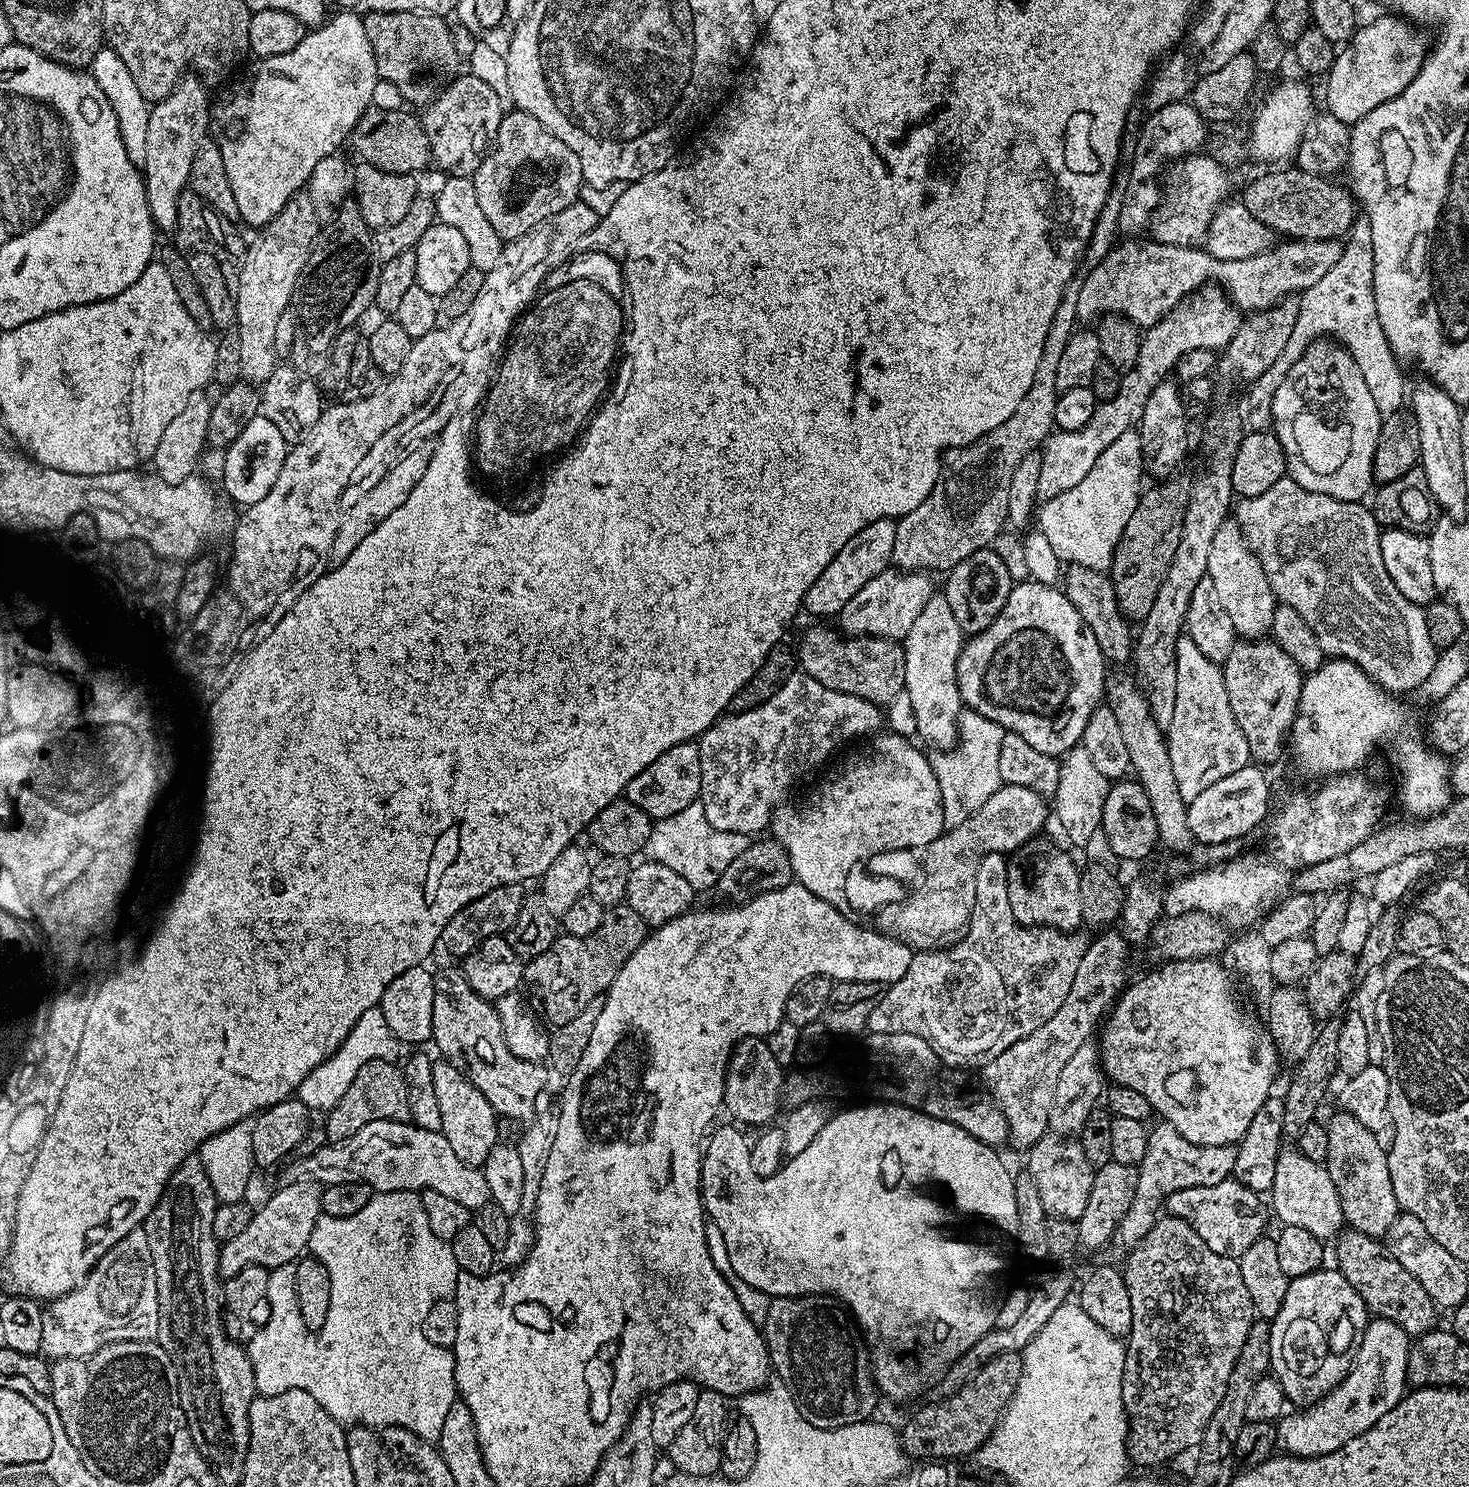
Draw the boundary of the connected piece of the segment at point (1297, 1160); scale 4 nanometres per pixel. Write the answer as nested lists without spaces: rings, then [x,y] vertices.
[[[1281,1147],[1277,1154],[1277,1174],[1274,1176],[1270,1191],[1270,1208],[1280,1219],[1281,1225],[1302,1226],[1302,1230],[1310,1230],[1322,1242],[1340,1236],[1346,1221],[1342,1214],[1342,1202],[1338,1198],[1338,1190],[1334,1182],[1330,1182],[1330,1174],[1324,1164],[1310,1162],[1299,1147]]]

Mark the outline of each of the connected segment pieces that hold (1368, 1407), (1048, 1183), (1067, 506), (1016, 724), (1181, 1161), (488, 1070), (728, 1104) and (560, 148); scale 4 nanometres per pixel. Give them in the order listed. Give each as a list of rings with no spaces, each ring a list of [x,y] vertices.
[[[1381,1318],[1369,1319],[1366,1330],[1362,1334],[1362,1342],[1356,1347],[1356,1355],[1352,1358],[1352,1368],[1346,1374],[1344,1383],[1341,1387],[1330,1390],[1330,1394],[1326,1394],[1318,1403],[1311,1406],[1301,1407],[1299,1410],[1292,1410],[1296,1412],[1289,1411],[1287,1415],[1283,1417],[1275,1425],[1276,1438],[1279,1447],[1283,1449],[1287,1455],[1290,1456],[1302,1456],[1305,1454],[1311,1454],[1314,1456],[1325,1456],[1330,1454],[1334,1450],[1338,1450],[1342,1446],[1346,1446],[1346,1442],[1350,1442],[1350,1438],[1356,1438],[1358,1434],[1362,1434],[1366,1430],[1370,1430],[1374,1426],[1374,1422],[1378,1422],[1378,1418],[1382,1418],[1382,1414],[1390,1414],[1398,1406],[1398,1402],[1403,1400],[1406,1392],[1405,1389],[1400,1389],[1400,1387],[1405,1387],[1408,1384],[1408,1349],[1410,1347],[1410,1337],[1407,1333],[1400,1330],[1399,1327],[1392,1321],[1384,1320]]]
[[[1046,1134],[1037,1144],[1027,1149],[1026,1156],[1026,1171],[1032,1175],[1034,1182],[1038,1182],[1038,1195],[1042,1197],[1042,1206],[1049,1217],[1075,1221],[1082,1218],[1086,1202],[1090,1199],[1094,1169],[1086,1158],[1079,1139]]]
[[[1133,430],[1102,450],[1094,468],[1078,486],[1039,505],[1038,531],[1046,534],[1061,562],[1086,566],[1095,572],[1107,573],[1111,569],[1112,551],[1122,538],[1122,530],[1126,530],[1126,522],[1130,522],[1130,514],[1138,506],[1142,495],[1140,475],[1144,476],[1145,472],[1140,434]]]
[[[1031,578],[1025,581],[1013,587],[1008,604],[1002,606],[998,618],[965,643],[956,667],[956,685],[967,707],[1026,738],[1034,750],[1060,758],[1084,739],[1086,722],[1090,722],[1090,714],[1096,711],[1104,696],[1106,661],[1090,626],[1082,622],[1078,610],[1074,610],[1074,602],[1059,587],[1040,584]]]
[[[1156,1122],[1153,1128],[1151,1125],[1147,1137],[1146,1154],[1138,1165],[1137,1193],[1115,1233],[1115,1239],[1127,1246],[1135,1246],[1152,1229],[1161,1211],[1159,1208],[1170,1194],[1194,1186],[1214,1186],[1229,1179],[1234,1170],[1237,1149],[1233,1145],[1198,1146],[1194,1142],[1186,1142],[1186,1138],[1182,1138],[1182,1134],[1167,1122]]]
[[[448,968],[445,972],[437,971],[435,978],[432,1040],[440,1047],[439,1055],[459,1061],[468,1079],[474,1082],[474,1086],[478,1086],[478,1090],[482,1090],[482,1094],[486,1094],[486,1102],[490,1102],[497,1117],[509,1116],[512,1120],[531,1121],[537,1115],[535,1114],[536,1103],[539,1102],[540,1095],[544,1092],[545,1065],[534,1060],[523,1060],[512,1053],[510,1046],[506,1044],[502,1022],[495,1003],[478,995],[470,986],[470,982],[466,982],[463,971],[456,969],[455,972],[454,969]]]
[[[749,1036],[739,1040],[732,1050],[728,1069],[724,1072],[724,1102],[723,1107],[741,1125],[760,1124],[768,1126],[773,1123],[776,1111],[782,1105],[782,1089],[786,1072],[780,1069],[780,1060],[772,1053],[767,1039]]]
[[[519,110],[505,111],[494,143],[470,179],[486,219],[504,242],[517,240],[558,210],[577,203],[584,184],[578,154],[566,142],[558,142],[538,118]]]

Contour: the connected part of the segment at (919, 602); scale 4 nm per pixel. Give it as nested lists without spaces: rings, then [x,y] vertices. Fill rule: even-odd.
[[[889,570],[878,574],[878,578],[870,578],[850,602],[838,614],[838,628],[844,634],[863,634],[865,636],[881,636],[887,640],[903,641],[910,634],[910,626],[922,614],[922,606],[934,595],[932,580],[927,571],[906,572]]]

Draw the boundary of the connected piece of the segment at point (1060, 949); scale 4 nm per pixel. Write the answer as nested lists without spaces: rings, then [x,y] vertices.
[[[991,852],[982,857],[976,871],[976,901],[972,911],[972,923],[969,924],[964,939],[959,940],[956,944],[950,944],[946,948],[917,951],[910,962],[910,970],[906,970],[906,974],[902,974],[902,978],[898,978],[898,982],[891,984],[880,997],[878,1006],[874,1006],[874,1010],[870,1010],[867,1027],[869,1033],[902,1034],[905,1032],[914,1034],[927,1042],[945,1065],[965,1064],[968,1068],[977,1067],[976,1069],[979,1069],[981,1066],[989,1064],[994,1058],[998,1058],[998,1054],[1002,1054],[1002,1050],[1014,1046],[1014,1042],[1026,1038],[1026,1034],[1034,1034],[1034,1030],[1038,1030],[1038,1026],[1050,1022],[1050,1018],[1054,1018],[1054,1014],[1058,1014],[1062,1002],[1066,1002],[1066,994],[1070,994],[1070,986],[1074,986],[1074,974],[1078,974],[1078,964],[1084,956],[1086,940],[1083,940],[1080,934],[1067,932],[1061,932],[1058,936],[1032,936],[1032,932],[1019,924],[1014,918],[1014,910],[1010,910],[1010,894],[1008,893],[1010,864],[1004,860],[1007,859],[1003,852]]]

